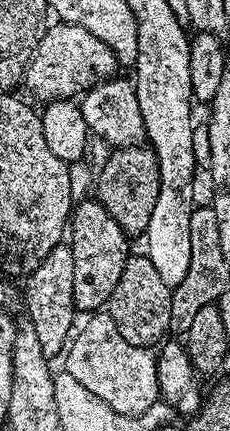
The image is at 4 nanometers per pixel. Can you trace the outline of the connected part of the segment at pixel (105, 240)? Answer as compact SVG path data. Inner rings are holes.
M87 200L74 203L69 219L69 245L73 252L73 296L76 311L99 312L106 307L113 296L113 288L117 288L117 280L121 280L121 271L125 269L129 257L127 251L129 235L117 224L117 220L113 220L113 216L109 216L107 209L98 200L83 201Z

